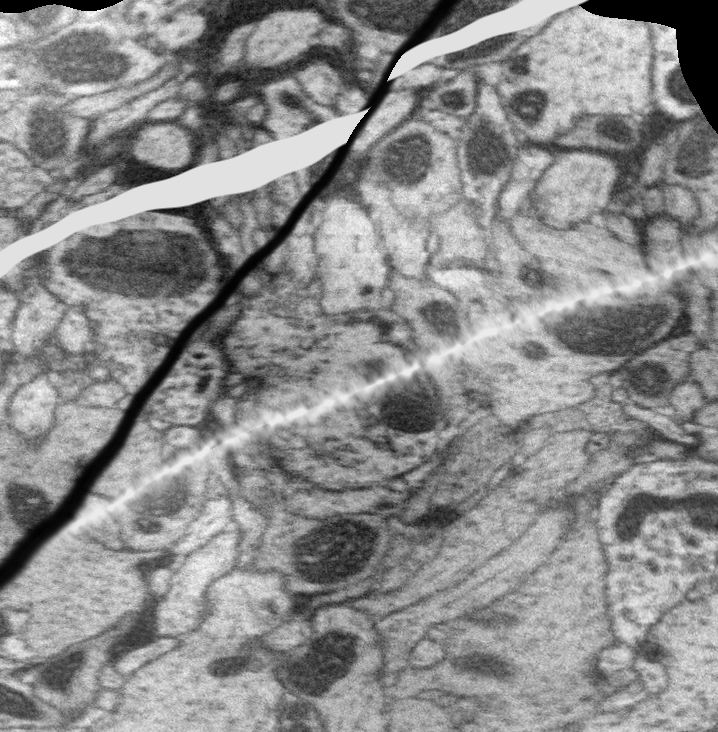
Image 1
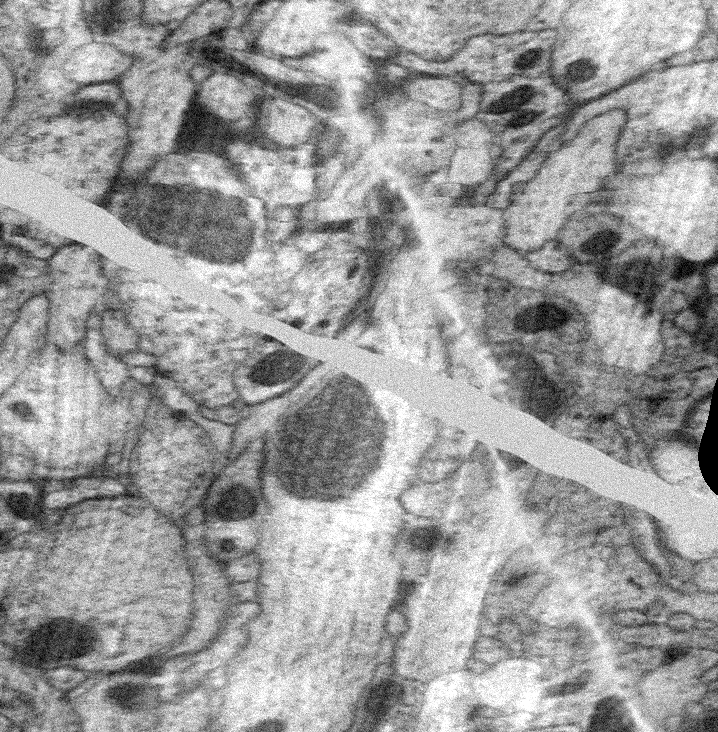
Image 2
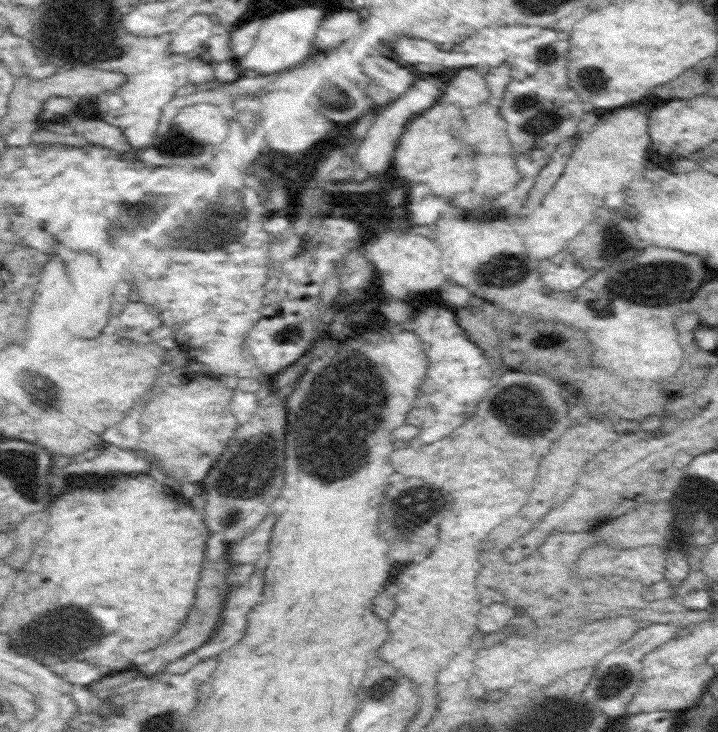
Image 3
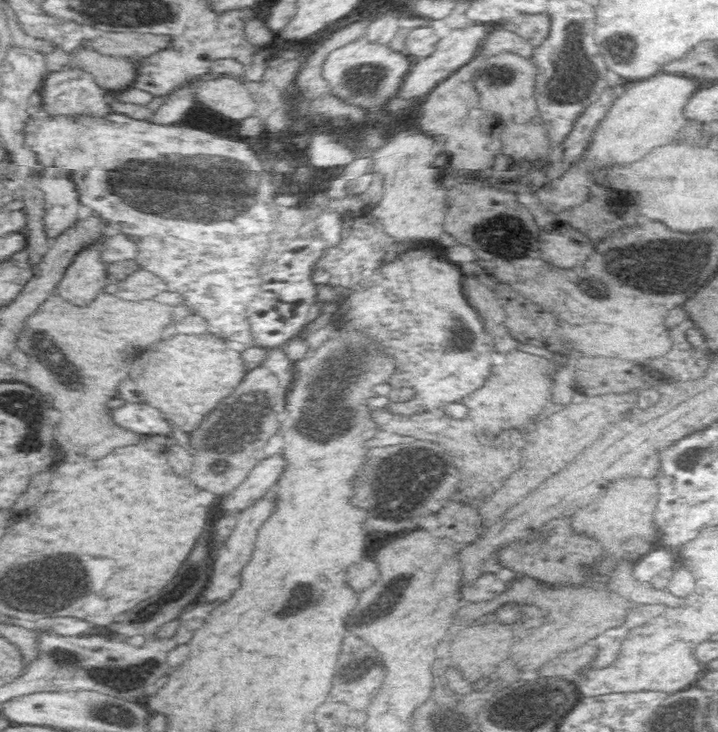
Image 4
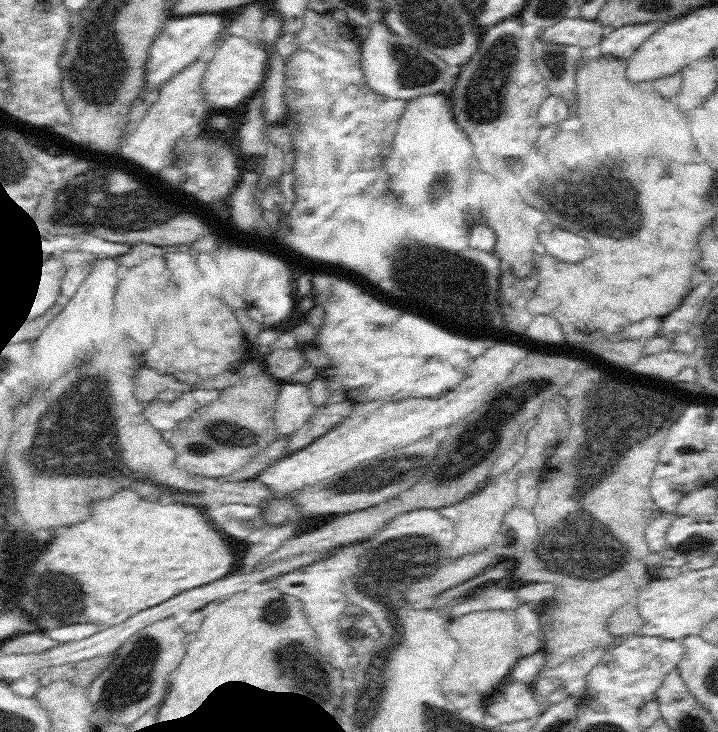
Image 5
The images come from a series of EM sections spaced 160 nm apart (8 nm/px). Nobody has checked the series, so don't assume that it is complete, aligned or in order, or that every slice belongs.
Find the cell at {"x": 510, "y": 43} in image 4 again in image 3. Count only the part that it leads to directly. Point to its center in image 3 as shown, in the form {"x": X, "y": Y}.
{"x": 467, "y": 89}

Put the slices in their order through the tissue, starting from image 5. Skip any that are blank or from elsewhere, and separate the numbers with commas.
5, 1, 4, 3, 2

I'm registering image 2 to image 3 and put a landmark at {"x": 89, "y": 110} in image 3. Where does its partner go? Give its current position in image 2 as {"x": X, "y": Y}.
{"x": 121, "y": 84}

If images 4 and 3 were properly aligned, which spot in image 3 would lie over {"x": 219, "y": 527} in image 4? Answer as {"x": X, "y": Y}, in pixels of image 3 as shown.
{"x": 231, "y": 567}

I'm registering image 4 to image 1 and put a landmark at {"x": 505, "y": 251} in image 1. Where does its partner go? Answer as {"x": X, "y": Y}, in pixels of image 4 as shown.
{"x": 586, "y": 168}

